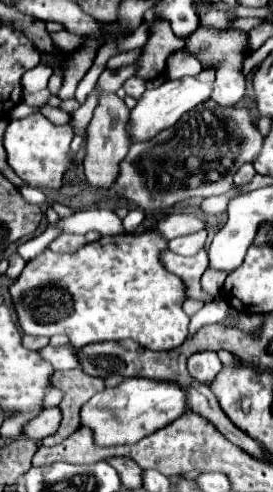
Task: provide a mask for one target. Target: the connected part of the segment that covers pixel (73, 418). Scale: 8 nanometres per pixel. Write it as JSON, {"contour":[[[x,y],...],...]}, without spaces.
{"contour":[[[79,369],[55,371],[53,373],[53,387],[57,387],[57,389],[61,389],[65,393],[65,397],[63,397],[63,401],[59,405],[61,413],[63,413],[63,419],[61,419],[61,427],[57,429],[57,433],[49,435],[49,437],[45,437],[45,441],[41,441],[43,445],[57,445],[57,443],[61,443],[61,439],[65,439],[73,431],[77,431],[81,427],[81,421],[79,421],[81,407],[97,391],[105,389],[101,377],[85,375]]]}

